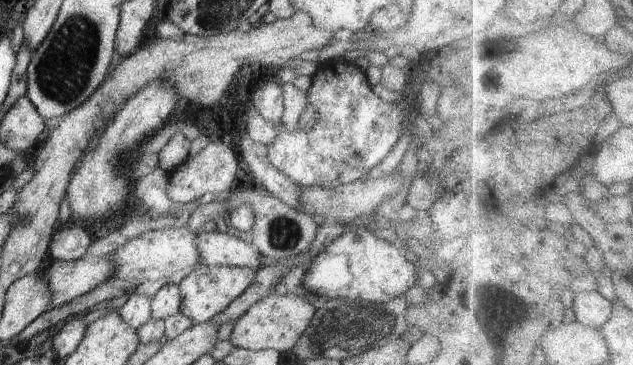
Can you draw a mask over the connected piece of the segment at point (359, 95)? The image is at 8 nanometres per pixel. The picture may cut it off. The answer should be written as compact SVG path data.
M343 58L329 59L320 64L316 73L311 77L312 81L307 95L310 106L317 109L317 123L309 130L310 132L286 130L282 122L284 92L276 80L267 79L252 95L252 102L257 107L259 114L270 120L278 130L275 140L267 146L268 159L279 172L288 176L297 185L335 188L362 179L389 154L389 151L397 144L397 140L402 137L404 131L402 110L373 93L365 70L355 62L348 62Z

